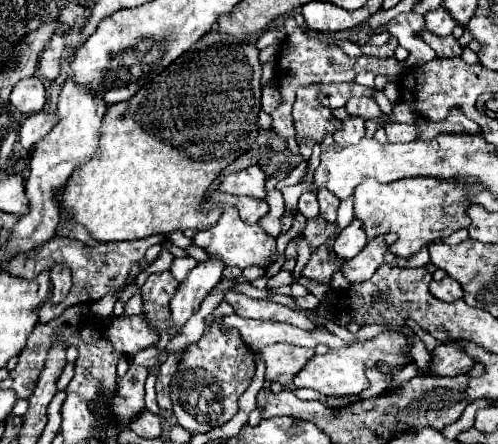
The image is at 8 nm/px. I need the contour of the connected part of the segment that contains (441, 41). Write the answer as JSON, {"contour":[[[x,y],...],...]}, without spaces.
{"contour":[[[422,31],[420,37],[436,51],[438,57],[458,57],[462,53],[462,45],[458,43],[458,39],[454,39],[452,35],[446,35],[446,37],[438,37],[438,35],[432,35],[430,31]]]}

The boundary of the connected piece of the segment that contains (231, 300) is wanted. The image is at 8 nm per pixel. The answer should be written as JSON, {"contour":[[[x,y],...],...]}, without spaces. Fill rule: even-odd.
{"contour":[[[230,289],[224,293],[224,301],[234,307],[236,315],[240,317],[250,317],[250,319],[272,319],[272,321],[282,321],[296,325],[300,329],[314,329],[314,323],[308,321],[300,311],[294,311],[282,303],[274,301],[260,301],[260,299],[250,299],[248,295]]]}

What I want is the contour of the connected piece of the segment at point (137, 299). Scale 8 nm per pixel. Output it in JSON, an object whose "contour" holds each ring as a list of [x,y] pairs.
{"contour":[[[136,291],[128,301],[126,301],[126,307],[124,307],[124,313],[128,315],[134,315],[134,313],[140,313],[140,309],[144,307],[144,299],[140,295],[140,291]]]}

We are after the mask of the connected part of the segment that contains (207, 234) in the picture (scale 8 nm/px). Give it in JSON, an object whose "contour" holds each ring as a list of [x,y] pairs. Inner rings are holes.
{"contour":[[[220,203],[218,205],[222,209],[222,215],[218,219],[218,223],[206,231],[198,231],[192,241],[196,245],[200,245],[210,257],[218,257],[222,259],[226,265],[232,265],[232,267],[248,267],[248,265],[262,265],[262,267],[268,267],[270,265],[270,255],[272,251],[276,249],[276,239],[266,235],[262,231],[260,225],[246,225],[240,217],[238,217],[238,211],[230,205],[230,203]]]}

